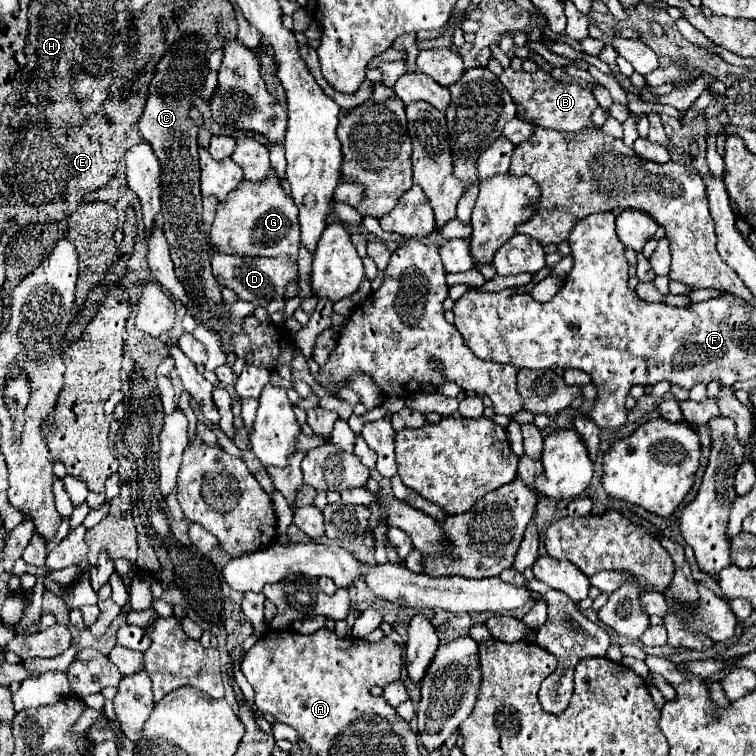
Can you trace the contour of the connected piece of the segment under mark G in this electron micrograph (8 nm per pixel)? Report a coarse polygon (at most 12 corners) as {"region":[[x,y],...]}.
{"region":[[271,169],[241,181],[211,225],[211,247],[293,261],[299,219]]}

